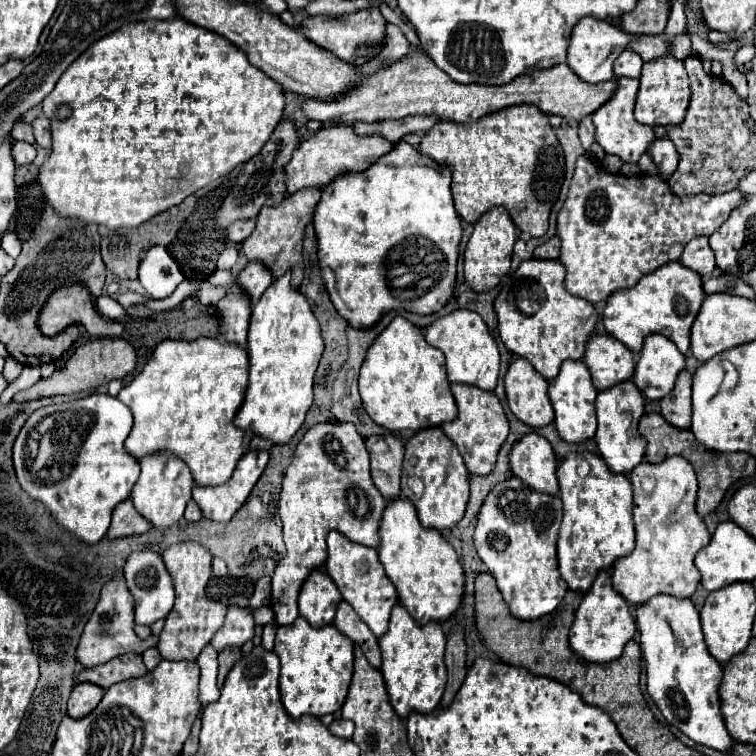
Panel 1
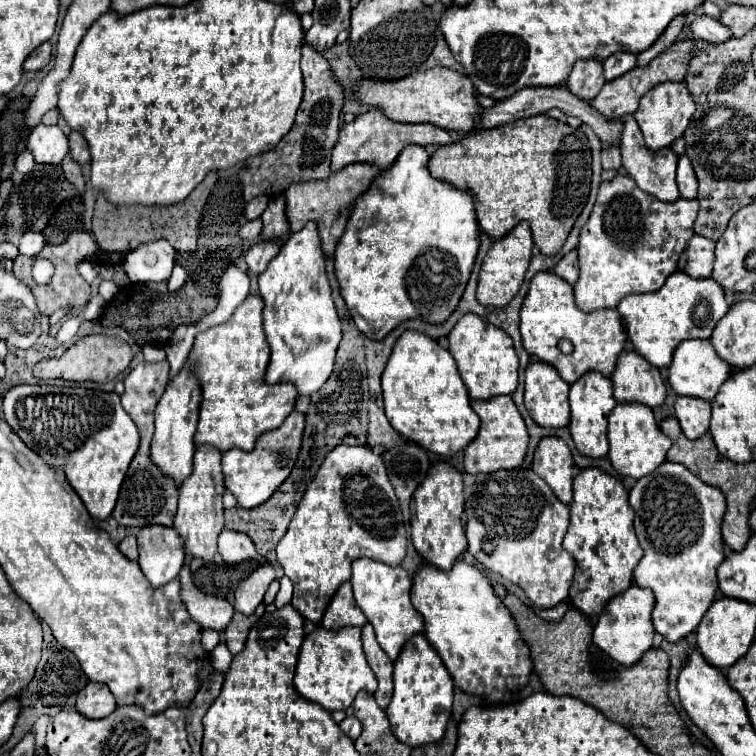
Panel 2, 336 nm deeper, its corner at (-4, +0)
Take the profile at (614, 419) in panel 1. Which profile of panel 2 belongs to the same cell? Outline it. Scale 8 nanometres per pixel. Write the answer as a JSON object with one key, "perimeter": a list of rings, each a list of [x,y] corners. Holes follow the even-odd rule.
{"perimeter":[[[619,403],[609,417],[609,459],[615,471],[623,477],[639,479],[653,473],[671,447],[671,439],[661,433],[653,411],[641,403]]]}

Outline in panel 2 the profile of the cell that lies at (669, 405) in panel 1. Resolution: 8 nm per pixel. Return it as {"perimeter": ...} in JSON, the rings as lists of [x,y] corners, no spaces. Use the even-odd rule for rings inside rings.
{"perimeter":[[[679,397],[675,403],[675,415],[681,423],[685,437],[697,439],[709,431],[711,403],[697,397]]]}

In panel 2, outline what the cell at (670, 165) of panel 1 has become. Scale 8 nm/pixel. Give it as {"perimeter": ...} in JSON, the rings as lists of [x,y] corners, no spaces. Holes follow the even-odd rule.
{"perimeter":[[[685,155],[679,157],[677,185],[679,185],[679,191],[681,191],[681,197],[683,199],[695,199],[697,197],[697,177],[693,173],[691,161]]]}

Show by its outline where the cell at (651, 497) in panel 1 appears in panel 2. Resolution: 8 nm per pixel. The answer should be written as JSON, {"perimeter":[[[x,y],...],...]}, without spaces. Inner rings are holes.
{"perimeter":[[[665,461],[657,471],[641,477],[629,493],[629,505],[635,511],[635,533],[645,555],[633,571],[633,581],[639,587],[647,587],[655,593],[653,625],[659,635],[669,643],[677,643],[693,633],[711,607],[717,593],[717,567],[725,559],[725,547],[721,537],[721,521],[727,511],[723,493],[717,487],[703,483],[699,477],[689,473],[683,465]]]}

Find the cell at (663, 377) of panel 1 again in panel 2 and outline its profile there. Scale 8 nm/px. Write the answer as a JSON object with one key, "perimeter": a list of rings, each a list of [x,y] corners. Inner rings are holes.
{"perimeter":[[[687,339],[677,347],[673,355],[673,361],[669,365],[669,383],[679,395],[691,395],[705,401],[713,401],[721,383],[725,383],[731,373],[733,373],[733,367],[727,365],[727,361],[723,361],[715,353],[709,339],[703,339],[703,341]]]}

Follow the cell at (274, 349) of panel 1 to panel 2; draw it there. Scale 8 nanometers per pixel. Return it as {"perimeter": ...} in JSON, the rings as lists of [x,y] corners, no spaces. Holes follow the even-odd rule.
{"perimeter":[[[309,221],[299,233],[291,233],[277,257],[259,275],[259,289],[265,299],[263,319],[271,347],[267,383],[289,381],[299,389],[299,395],[315,393],[329,379],[341,341],[341,321],[325,275],[325,255],[315,221]]]}

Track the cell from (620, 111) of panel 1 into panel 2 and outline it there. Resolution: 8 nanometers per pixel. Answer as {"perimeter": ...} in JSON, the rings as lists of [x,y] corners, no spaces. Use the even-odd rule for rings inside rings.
{"perimeter":[[[627,115],[623,119],[625,119],[625,129],[623,129],[623,139],[621,139],[623,167],[635,179],[639,189],[651,193],[659,201],[667,201],[667,203],[677,201],[679,199],[679,189],[677,189],[677,181],[675,181],[675,169],[677,169],[677,159],[679,157],[671,149],[659,149],[659,151],[647,149],[645,141],[643,141],[643,135],[639,133],[639,127],[635,125],[633,115]]]}

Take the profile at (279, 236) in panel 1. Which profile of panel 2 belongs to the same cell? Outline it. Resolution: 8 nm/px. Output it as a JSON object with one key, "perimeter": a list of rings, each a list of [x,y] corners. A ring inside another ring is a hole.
{"perimeter":[[[351,163],[341,171],[335,171],[335,175],[331,175],[325,181],[303,181],[303,183],[289,185],[289,189],[285,191],[285,197],[287,197],[287,217],[289,217],[291,231],[295,233],[303,229],[307,221],[317,221],[321,241],[323,241],[323,253],[333,255],[335,245],[347,227],[347,221],[357,197],[361,197],[371,187],[377,175],[381,175],[381,169],[371,163]]]}

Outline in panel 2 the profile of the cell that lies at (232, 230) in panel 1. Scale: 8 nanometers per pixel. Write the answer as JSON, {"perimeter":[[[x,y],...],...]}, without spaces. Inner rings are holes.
{"perimeter":[[[263,195],[253,197],[253,201],[249,201],[249,205],[247,205],[247,209],[245,209],[247,219],[257,219],[257,217],[261,217],[261,213],[263,213],[265,207],[267,207],[267,203],[269,203],[269,197],[263,197]]]}

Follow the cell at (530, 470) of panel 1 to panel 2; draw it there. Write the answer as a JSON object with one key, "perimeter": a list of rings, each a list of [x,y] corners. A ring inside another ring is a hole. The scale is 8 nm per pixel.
{"perimeter":[[[543,437],[535,457],[533,457],[533,471],[549,483],[553,493],[563,503],[571,503],[573,499],[573,457],[569,447],[559,437]]]}

